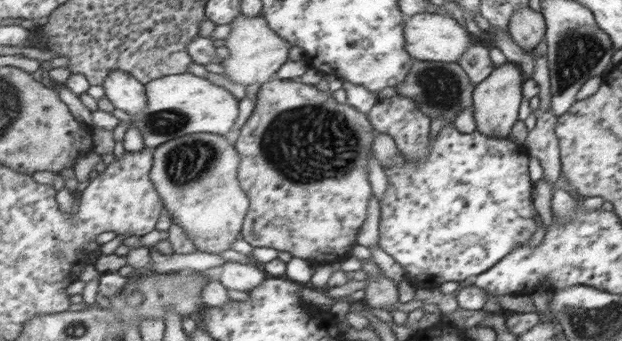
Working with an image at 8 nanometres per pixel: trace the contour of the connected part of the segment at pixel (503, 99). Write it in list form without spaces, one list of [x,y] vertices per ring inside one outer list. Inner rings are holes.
[[[505,61],[494,67],[472,90],[472,115],[475,131],[487,138],[507,138],[511,127],[517,122],[517,110],[521,104],[521,72],[515,63]]]

